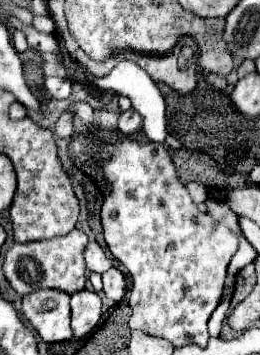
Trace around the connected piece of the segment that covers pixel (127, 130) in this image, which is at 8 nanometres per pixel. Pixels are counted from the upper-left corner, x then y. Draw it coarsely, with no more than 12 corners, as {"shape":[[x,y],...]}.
{"shape":[[133,109],[119,115],[117,127],[131,135],[141,129],[141,117]]}

